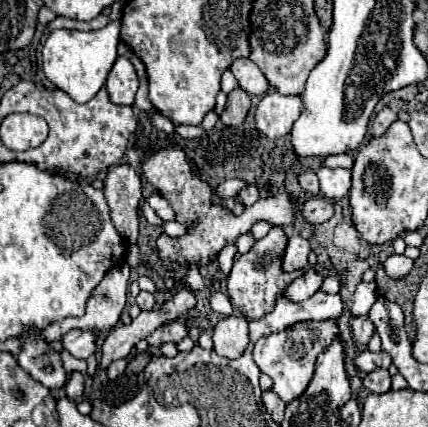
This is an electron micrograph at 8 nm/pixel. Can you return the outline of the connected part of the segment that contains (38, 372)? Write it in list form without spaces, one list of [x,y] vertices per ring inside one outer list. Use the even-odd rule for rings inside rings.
[[[31,329],[21,337],[23,347],[17,357],[19,365],[47,389],[61,389],[67,381],[61,357],[49,347],[47,341],[39,337],[39,329]]]

